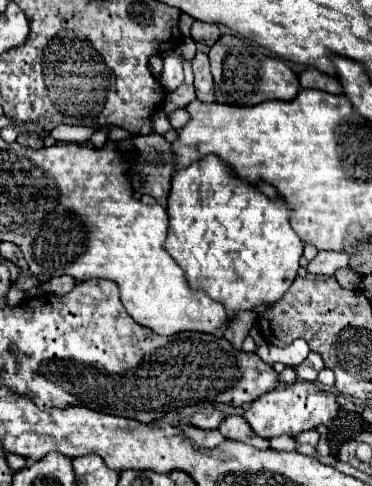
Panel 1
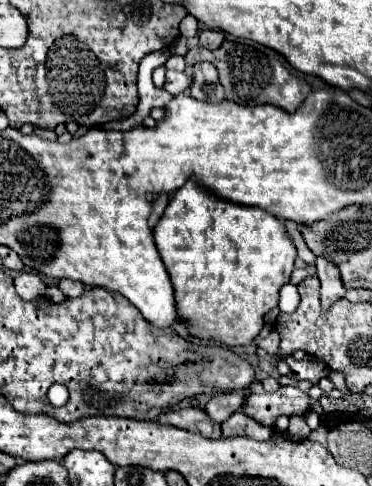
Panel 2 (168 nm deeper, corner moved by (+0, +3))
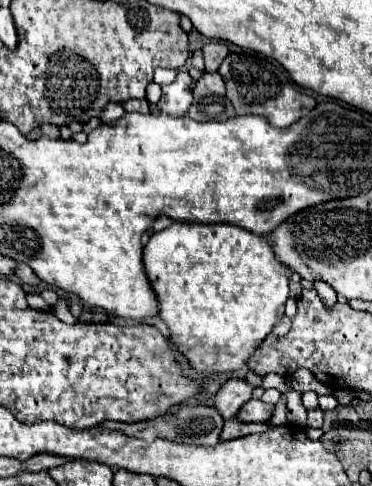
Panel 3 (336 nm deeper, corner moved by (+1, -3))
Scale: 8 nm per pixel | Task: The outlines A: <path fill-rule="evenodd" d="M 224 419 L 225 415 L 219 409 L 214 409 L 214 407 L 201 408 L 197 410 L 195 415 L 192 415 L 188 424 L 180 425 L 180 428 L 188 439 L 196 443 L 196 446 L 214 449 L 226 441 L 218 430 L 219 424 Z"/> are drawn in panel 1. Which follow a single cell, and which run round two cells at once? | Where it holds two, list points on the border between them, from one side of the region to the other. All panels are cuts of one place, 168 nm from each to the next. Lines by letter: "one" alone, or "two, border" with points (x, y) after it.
A: two, border (188, 424), (193, 424), (203, 429), (217, 429)

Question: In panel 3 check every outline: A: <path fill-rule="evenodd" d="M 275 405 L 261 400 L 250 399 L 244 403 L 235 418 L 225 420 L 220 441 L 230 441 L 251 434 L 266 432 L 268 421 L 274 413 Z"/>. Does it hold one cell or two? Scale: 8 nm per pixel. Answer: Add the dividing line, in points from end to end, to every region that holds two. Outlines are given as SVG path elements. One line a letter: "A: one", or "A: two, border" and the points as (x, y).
A: two, border (235, 418), (244, 422), (267, 423)

